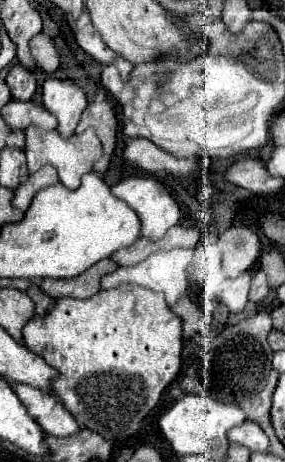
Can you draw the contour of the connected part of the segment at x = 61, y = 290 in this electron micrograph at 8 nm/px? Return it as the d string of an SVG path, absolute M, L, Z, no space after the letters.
M110 258L100 260L92 268L88 268L84 274L70 278L70 280L52 280L46 278L40 282L40 290L48 294L50 298L62 298L62 296L72 296L72 298L90 298L96 292L100 292L100 278L104 274L110 274L118 268L116 262Z

